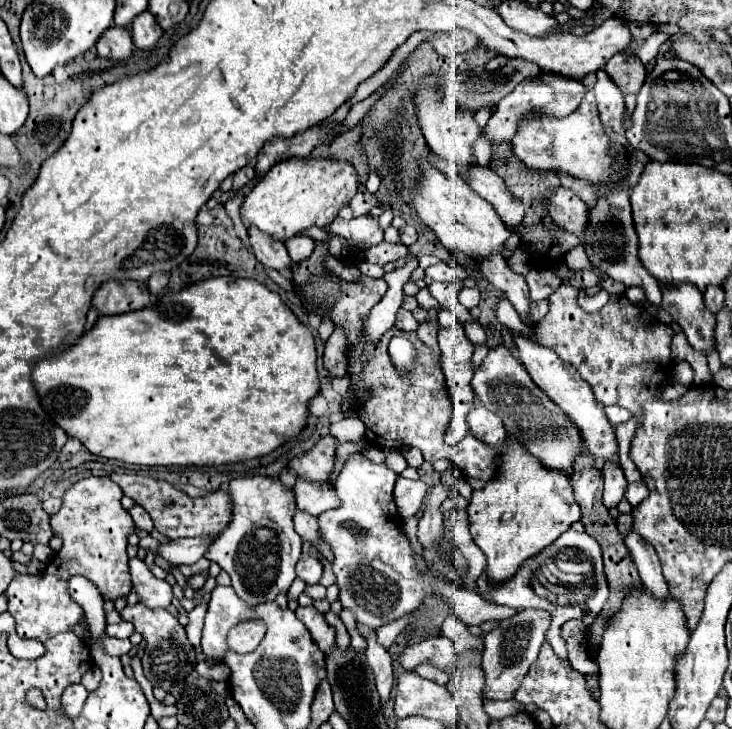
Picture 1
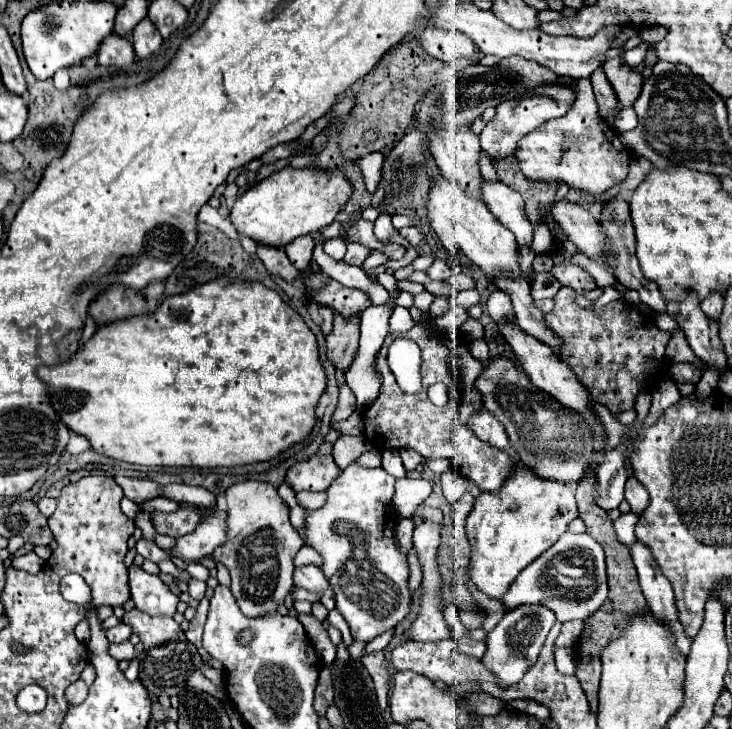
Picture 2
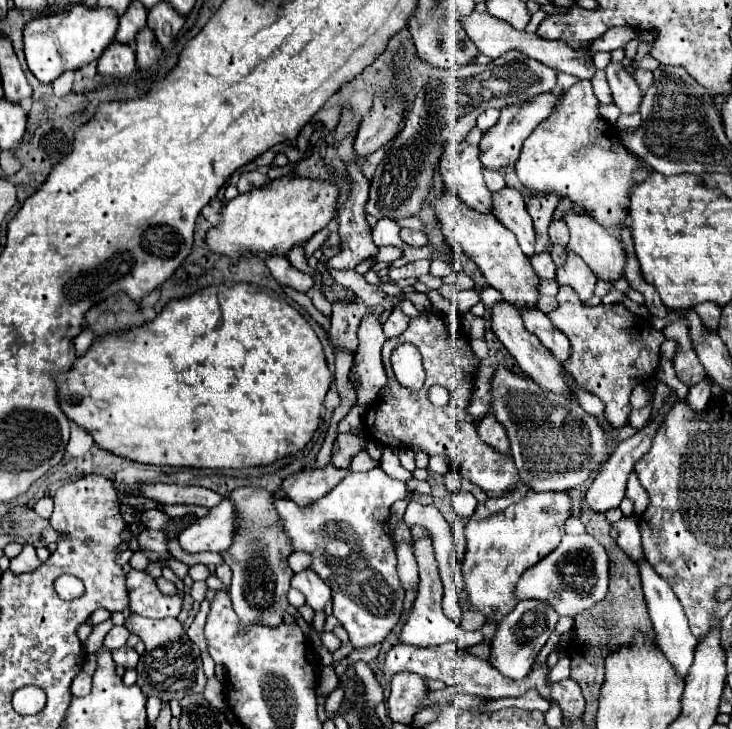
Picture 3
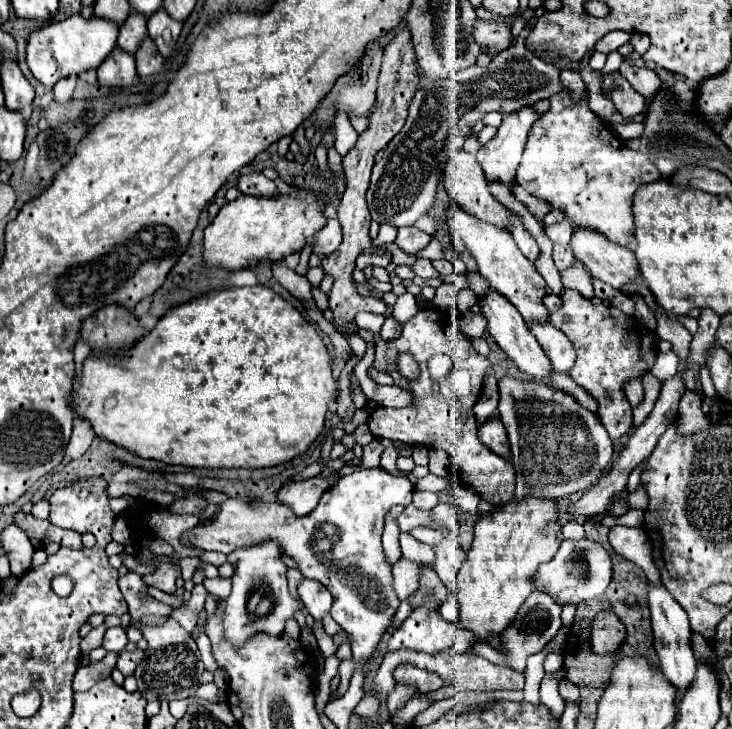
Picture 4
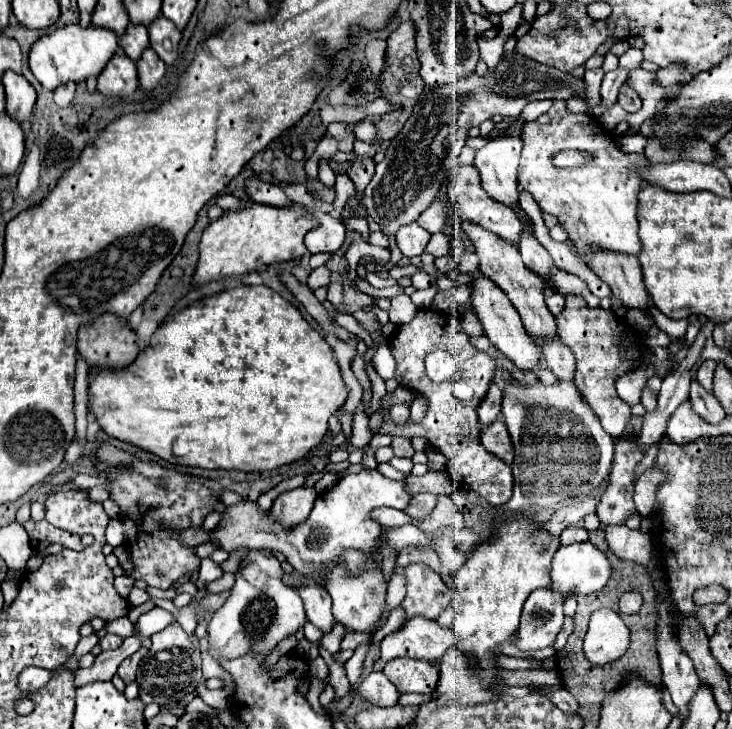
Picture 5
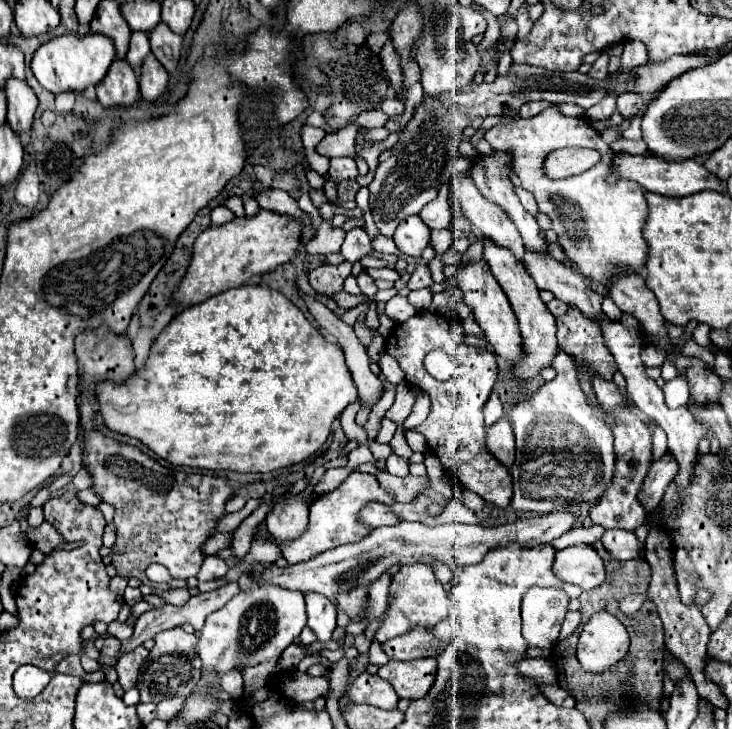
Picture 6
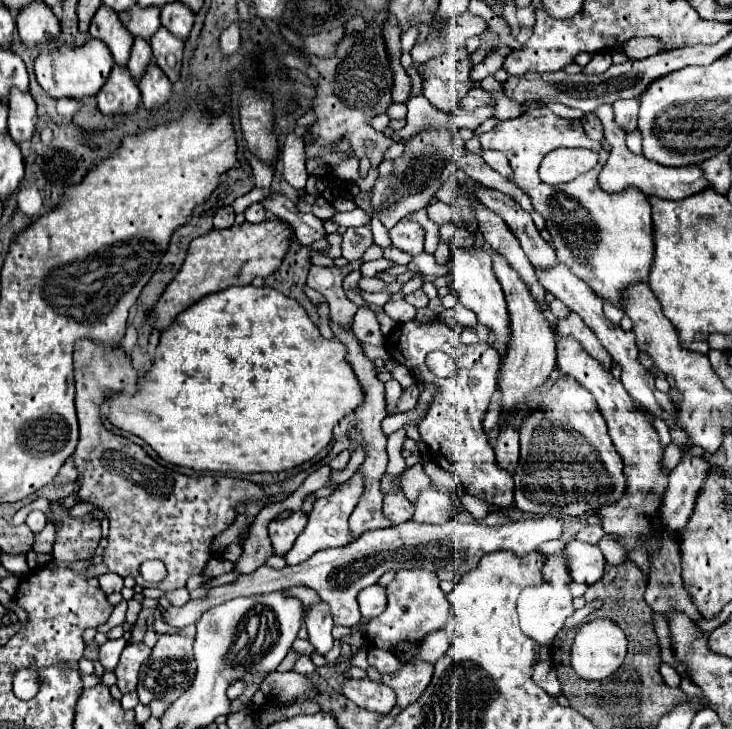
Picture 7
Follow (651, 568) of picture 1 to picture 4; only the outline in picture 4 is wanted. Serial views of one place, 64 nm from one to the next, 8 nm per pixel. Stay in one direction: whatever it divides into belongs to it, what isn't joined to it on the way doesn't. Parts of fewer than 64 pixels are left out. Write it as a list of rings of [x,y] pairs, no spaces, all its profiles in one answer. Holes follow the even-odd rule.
[[[650,584],[648,592],[648,606],[652,612],[652,630],[654,630],[654,650],[660,658],[660,668],[666,676],[666,680],[676,688],[678,698],[682,698],[688,688],[694,682],[696,676],[696,658],[690,648],[690,622],[686,612],[676,604],[676,600],[670,596],[666,588],[658,588]]]

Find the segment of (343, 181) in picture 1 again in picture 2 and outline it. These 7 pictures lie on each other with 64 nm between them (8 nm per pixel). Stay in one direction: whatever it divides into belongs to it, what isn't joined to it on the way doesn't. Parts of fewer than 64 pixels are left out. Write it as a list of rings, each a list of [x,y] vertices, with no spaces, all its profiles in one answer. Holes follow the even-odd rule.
[[[286,166],[246,190],[230,208],[228,220],[240,236],[252,238],[256,244],[284,248],[292,240],[320,232],[324,226],[332,224],[350,194],[350,182],[338,170],[320,172],[312,168],[294,170]]]

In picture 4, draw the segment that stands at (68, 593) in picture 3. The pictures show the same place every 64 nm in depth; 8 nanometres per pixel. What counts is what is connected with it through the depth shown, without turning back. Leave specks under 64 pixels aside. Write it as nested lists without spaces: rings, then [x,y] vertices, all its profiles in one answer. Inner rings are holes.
[[[60,576],[60,578],[52,580],[52,588],[54,588],[56,594],[60,594],[60,596],[68,596],[68,592],[72,590],[72,580],[68,580],[66,576]]]

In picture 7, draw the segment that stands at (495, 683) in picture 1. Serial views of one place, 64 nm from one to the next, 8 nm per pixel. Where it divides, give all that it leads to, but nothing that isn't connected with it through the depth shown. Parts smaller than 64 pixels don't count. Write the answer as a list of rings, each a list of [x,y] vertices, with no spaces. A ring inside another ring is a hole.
[[[558,550],[550,556],[544,558],[542,566],[542,576],[544,582],[542,586],[536,586],[532,590],[524,590],[518,600],[518,618],[520,618],[520,628],[526,636],[536,640],[536,644],[552,644],[556,632],[564,626],[564,622],[576,612],[572,604],[572,592],[570,592],[570,570],[568,570],[568,556],[564,550]]]

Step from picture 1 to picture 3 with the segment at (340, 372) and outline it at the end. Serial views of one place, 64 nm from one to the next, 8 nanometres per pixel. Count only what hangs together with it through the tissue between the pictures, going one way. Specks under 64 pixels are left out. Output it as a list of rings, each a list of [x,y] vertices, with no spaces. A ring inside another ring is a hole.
[[[336,300],[332,302],[332,328],[328,332],[332,346],[344,346],[348,350],[358,348],[358,324],[364,314],[382,314],[384,306],[366,306],[360,300]]]

